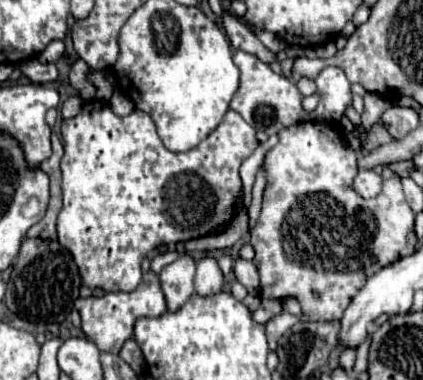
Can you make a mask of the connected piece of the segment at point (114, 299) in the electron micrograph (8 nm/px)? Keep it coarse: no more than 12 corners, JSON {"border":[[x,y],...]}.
{"border":[[153,272],[133,292],[79,298],[85,336],[117,354],[139,318],[167,310]]}

